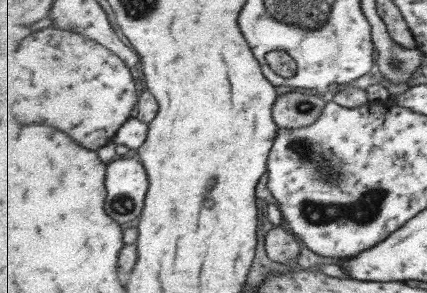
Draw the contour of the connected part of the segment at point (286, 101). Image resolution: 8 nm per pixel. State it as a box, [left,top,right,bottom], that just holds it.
[273,90,327,131]

